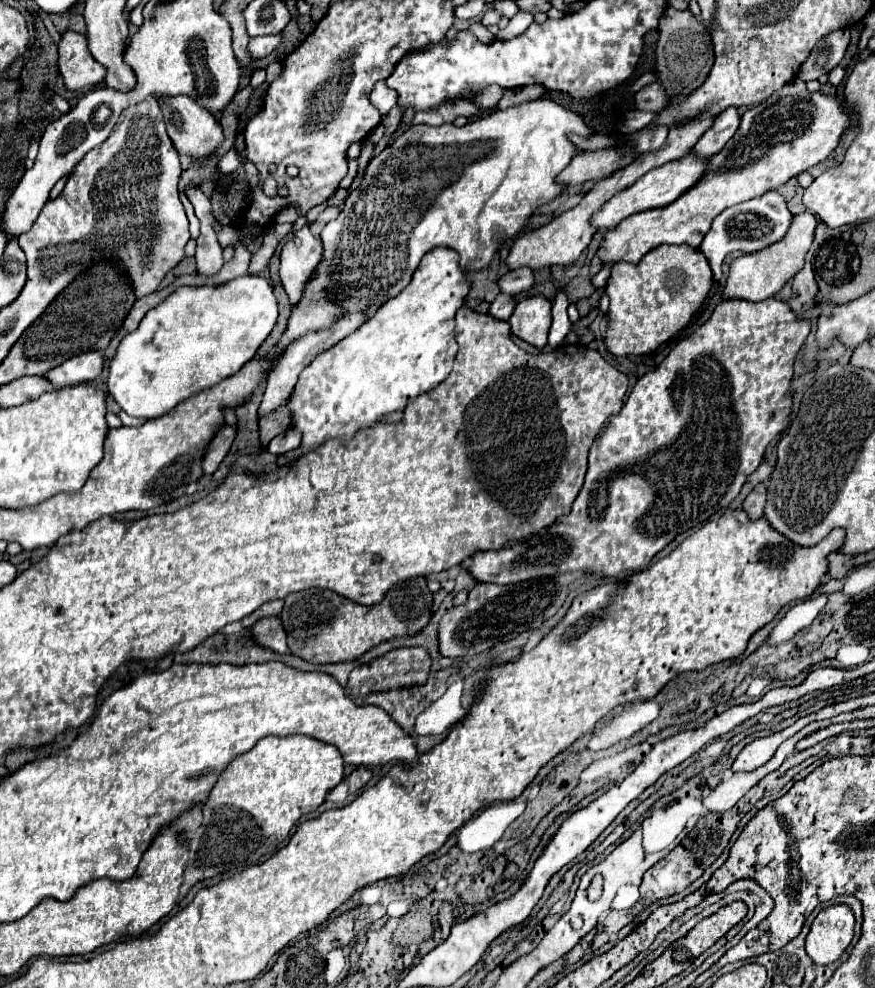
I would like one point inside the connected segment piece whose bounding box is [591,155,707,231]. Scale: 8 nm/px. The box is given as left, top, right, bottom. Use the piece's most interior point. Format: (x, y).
(659, 187)

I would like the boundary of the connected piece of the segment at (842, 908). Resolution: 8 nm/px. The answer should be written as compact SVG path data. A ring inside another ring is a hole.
M833 905L823 909L807 935L805 951L815 965L829 965L837 961L853 939L855 917L847 905Z

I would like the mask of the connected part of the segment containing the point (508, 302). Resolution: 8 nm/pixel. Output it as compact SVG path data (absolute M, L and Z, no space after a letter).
M497 295L497 299L491 303L489 313L491 313L493 317L497 317L497 319L507 321L509 315L513 313L513 307L515 307L513 297L509 297L509 295Z

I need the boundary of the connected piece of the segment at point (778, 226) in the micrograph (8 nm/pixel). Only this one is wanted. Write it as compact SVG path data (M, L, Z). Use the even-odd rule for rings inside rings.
M769 191L767 195L761 195L759 199L743 201L739 205L733 205L725 209L721 215L715 217L711 229L703 237L699 251L707 257L709 265L715 269L715 281L721 279L721 261L725 259L727 253L731 251L743 251L743 253L753 253L759 249L765 249L767 245L779 241L787 227L791 223L791 213L787 209L785 199L777 191Z

